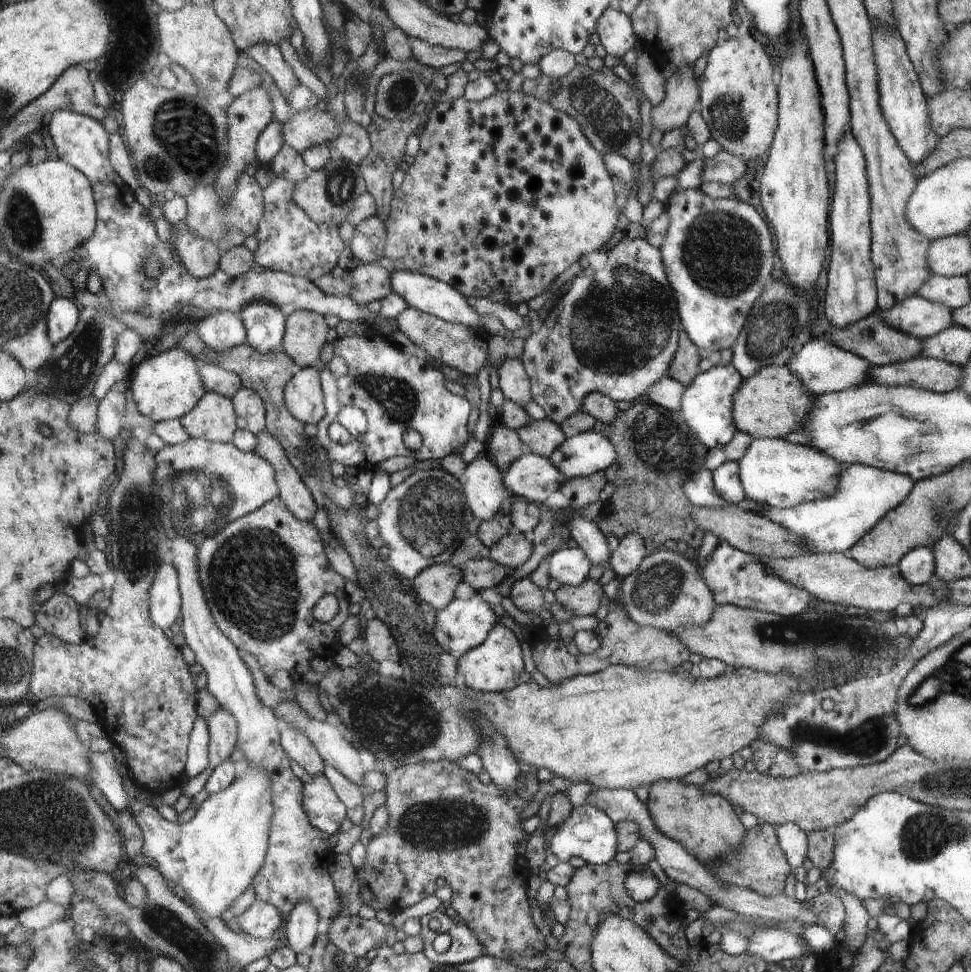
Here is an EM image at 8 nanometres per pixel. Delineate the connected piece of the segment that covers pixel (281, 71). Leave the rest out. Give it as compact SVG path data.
M260 42L260 44L245 50L245 54L252 58L254 62L258 62L272 76L276 86L282 92L286 102L288 102L292 88L296 84L300 84L300 80L294 76L292 68L284 60L278 45Z

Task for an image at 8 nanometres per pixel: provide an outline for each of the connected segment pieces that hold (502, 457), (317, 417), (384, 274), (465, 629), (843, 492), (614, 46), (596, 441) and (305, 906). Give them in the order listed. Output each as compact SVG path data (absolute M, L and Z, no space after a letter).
M508 427L495 428L490 432L486 443L486 455L494 460L502 473L510 470L510 464L525 453L520 436L516 434L516 430Z
M319 367L300 369L284 388L284 404L294 418L318 424L324 418L325 394Z
M384 263L358 264L350 271L354 278L354 286L350 298L359 306L365 306L374 300L384 300L392 293L390 274Z
M480 593L475 594L466 600L454 599L442 610L436 611L436 624L434 635L436 642L446 652L450 652L454 658L460 660L468 651L480 646L489 638L490 631L501 621L490 604L482 599Z
M853 464L838 476L836 492L830 498L816 502L802 502L794 508L762 508L761 516L780 524L790 534L798 536L812 553L846 554L870 530L894 510L912 492L913 477L866 465Z
M614 4L609 6L598 20L596 34L600 36L600 42L607 54L616 58L622 58L622 54L634 46L634 34L628 15Z
M594 430L566 437L549 458L566 479L605 472L618 460L610 441Z
M302 900L294 904L293 912L286 922L286 941L289 948L295 953L307 951L311 948L322 929L322 922L312 906L312 902Z

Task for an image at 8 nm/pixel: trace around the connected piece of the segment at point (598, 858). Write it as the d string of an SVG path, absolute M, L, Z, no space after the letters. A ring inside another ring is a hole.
M586 804L574 807L572 814L559 824L559 834L551 843L549 852L558 856L560 863L568 862L572 856L578 856L585 863L594 865L610 863L618 853L617 824L598 807L590 807Z

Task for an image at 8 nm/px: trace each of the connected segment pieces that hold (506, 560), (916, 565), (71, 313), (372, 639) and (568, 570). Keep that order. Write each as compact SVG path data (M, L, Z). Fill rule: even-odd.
M511 530L489 550L489 558L492 562L515 569L532 556L532 542L528 535Z
M932 546L914 548L904 559L901 559L898 568L908 584L914 586L926 584L930 576L934 575Z
M57 297L50 309L50 338L55 345L69 339L80 324L82 307L72 298Z
M376 616L368 617L364 634L366 636L366 644L368 644L368 654L372 656L376 662L382 660L391 660L399 662L400 654L396 639L392 636L390 629Z
M579 547L577 549L560 548L550 556L548 574L550 579L556 580L562 586L580 586L588 579L591 567L590 560Z

